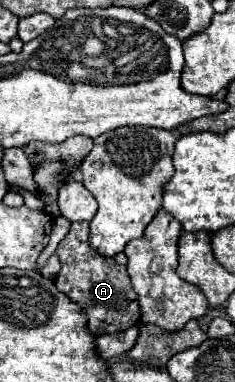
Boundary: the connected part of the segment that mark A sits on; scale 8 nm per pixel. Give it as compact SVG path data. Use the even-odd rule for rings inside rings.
M73 222L69 234L57 248L61 260L61 272L55 278L55 286L67 294L73 302L85 308L89 316L89 330L95 336L127 330L139 322L139 302L131 286L125 266L119 266L113 258L97 254L89 246L89 222Z

